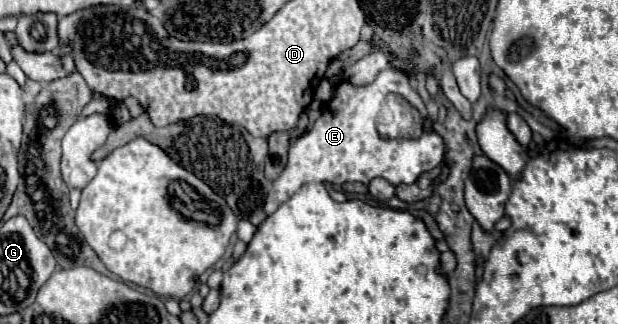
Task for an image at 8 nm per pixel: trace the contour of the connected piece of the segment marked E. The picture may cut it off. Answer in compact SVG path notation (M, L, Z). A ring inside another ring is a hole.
M391 67L379 73L377 79L367 87L353 87L349 81L335 85L333 99L323 105L323 113L315 121L315 125L295 143L291 143L289 163L285 171L279 175L279 179L273 183L271 193L267 195L265 213L267 215L275 213L277 207L283 205L287 199L291 199L291 195L295 195L295 191L305 183L343 185L347 181L369 183L375 177L383 177L397 187L401 183L415 183L421 173L427 173L442 163L445 143L435 131L433 133L423 131L419 139L379 137L377 119L389 93L403 95L413 107L421 111L423 117L427 117L427 109L421 97L411 87L409 79L401 71L395 71Z

